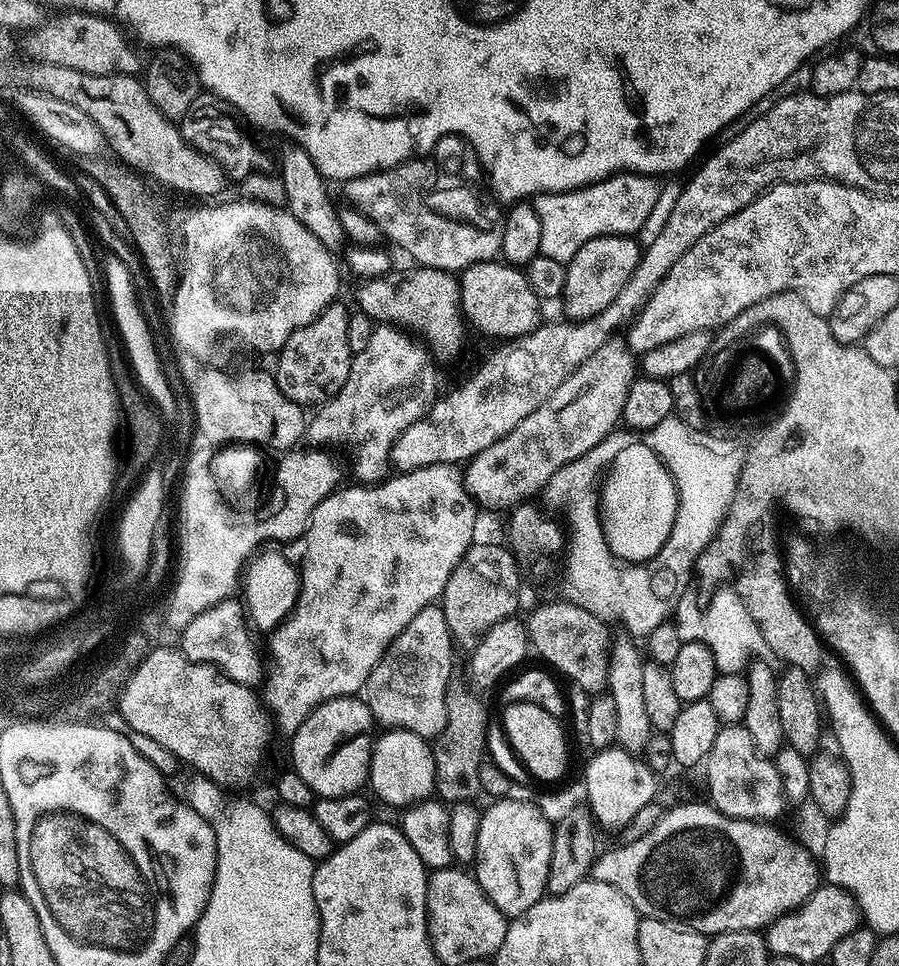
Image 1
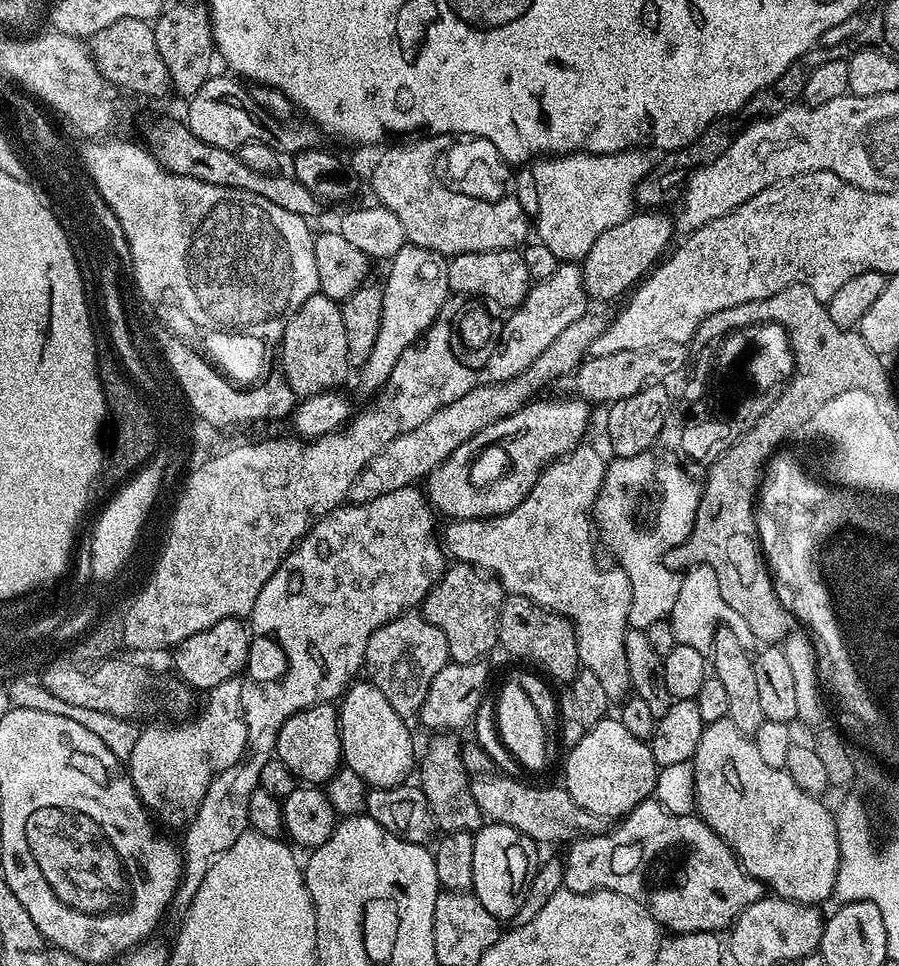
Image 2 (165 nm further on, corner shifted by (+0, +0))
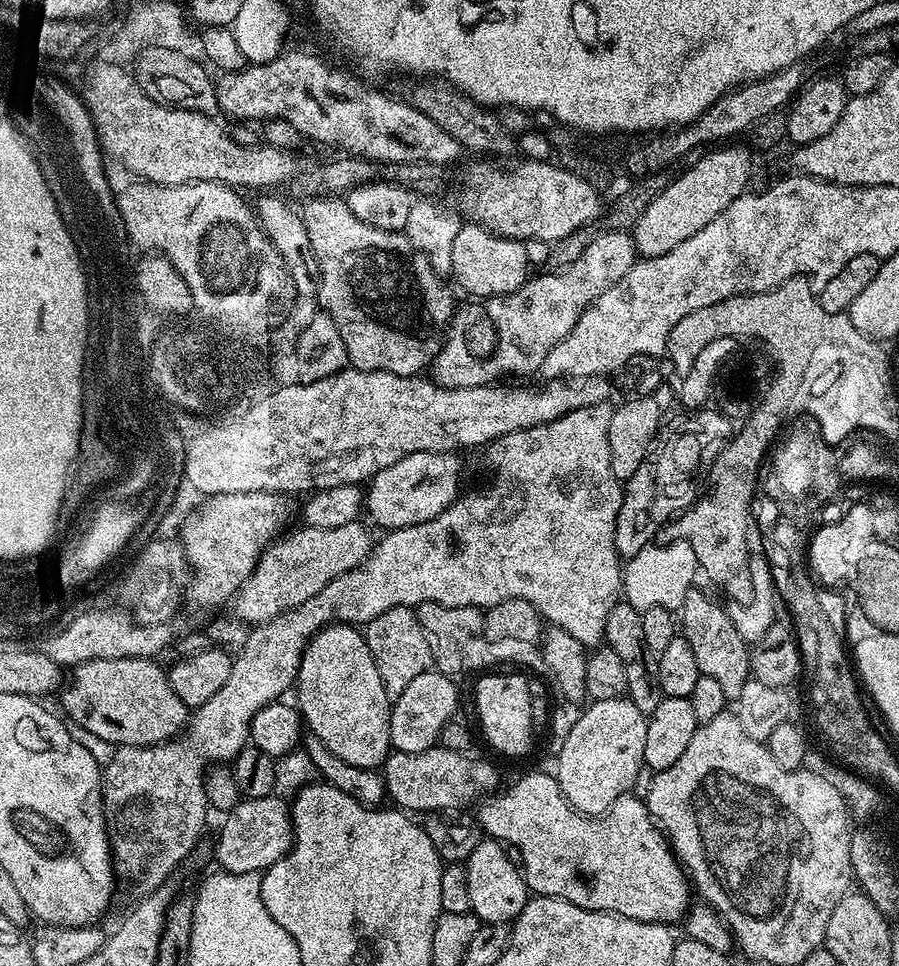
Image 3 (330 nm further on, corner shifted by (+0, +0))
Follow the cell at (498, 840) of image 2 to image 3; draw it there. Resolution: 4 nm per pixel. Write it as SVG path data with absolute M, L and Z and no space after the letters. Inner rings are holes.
M491 838L481 839L480 845L468 855L468 885L470 886L470 906L472 915L485 925L508 924L515 921L528 905L530 893L524 882L523 871L510 855L509 849L501 841Z

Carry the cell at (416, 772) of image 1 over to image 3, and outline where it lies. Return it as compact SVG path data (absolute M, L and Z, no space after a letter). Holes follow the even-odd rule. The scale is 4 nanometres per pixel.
M337 622L321 628L317 636L306 646L300 659L294 693L298 711L307 731L316 735L338 757L353 766L379 769L393 751L390 742L390 714L392 704L386 694L386 686L378 674L378 666L366 646L364 633L359 627Z

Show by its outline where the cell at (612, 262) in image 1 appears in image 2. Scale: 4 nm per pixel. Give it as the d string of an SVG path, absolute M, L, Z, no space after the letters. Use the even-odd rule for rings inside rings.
M660 210L637 211L630 218L626 218L626 222L618 222L618 226L606 230L606 234L601 234L598 242L590 246L582 261L582 271L584 289L593 301L619 301L657 267L658 261L673 243L672 236L674 237L673 217L663 216L664 214Z

